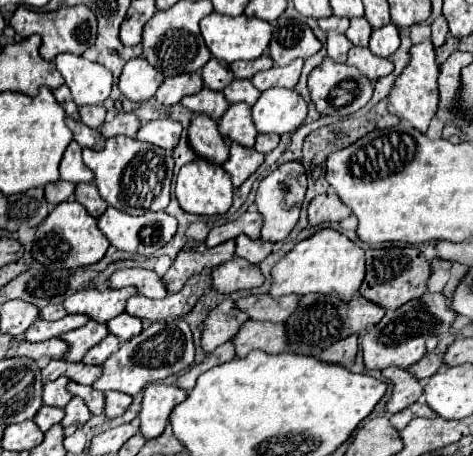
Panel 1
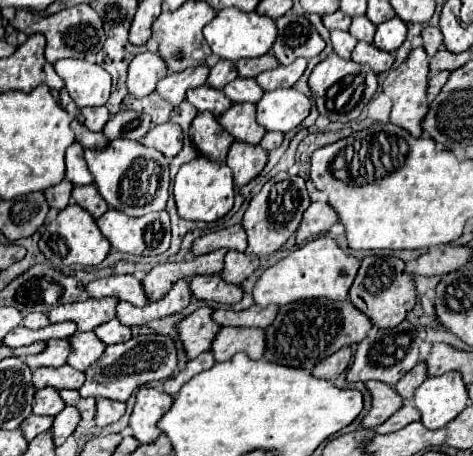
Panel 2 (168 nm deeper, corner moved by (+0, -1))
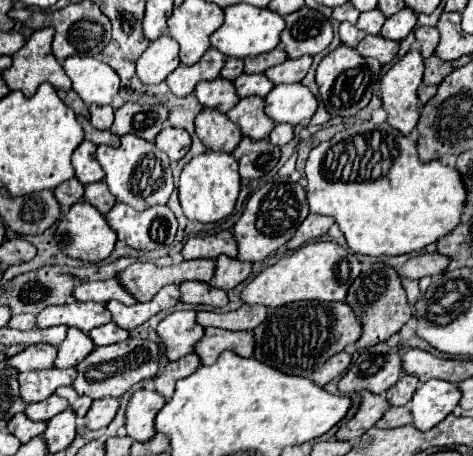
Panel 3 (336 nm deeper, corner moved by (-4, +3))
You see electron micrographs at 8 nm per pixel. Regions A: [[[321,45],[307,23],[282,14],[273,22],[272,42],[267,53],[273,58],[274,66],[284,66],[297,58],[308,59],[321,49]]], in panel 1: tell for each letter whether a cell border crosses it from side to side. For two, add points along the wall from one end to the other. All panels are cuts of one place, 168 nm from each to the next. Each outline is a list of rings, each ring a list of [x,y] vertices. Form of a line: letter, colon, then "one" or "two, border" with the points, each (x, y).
A: one

